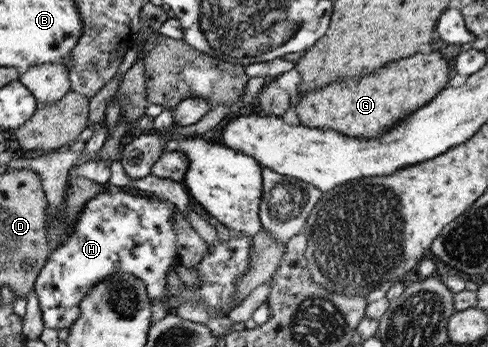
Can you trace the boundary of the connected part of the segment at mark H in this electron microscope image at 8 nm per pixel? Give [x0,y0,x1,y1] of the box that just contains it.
[34,184,177,329]

